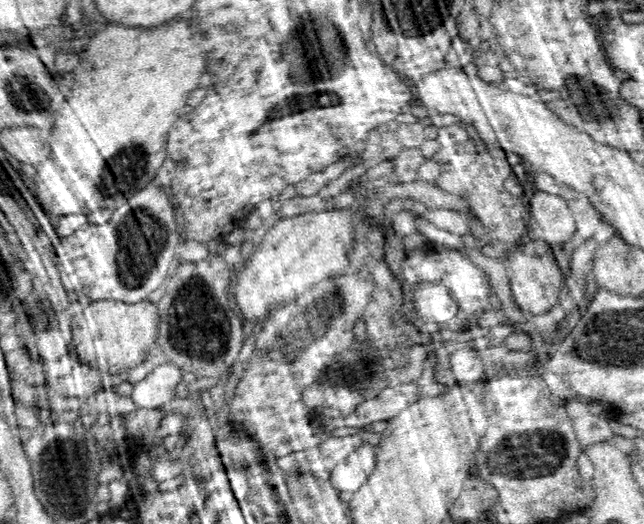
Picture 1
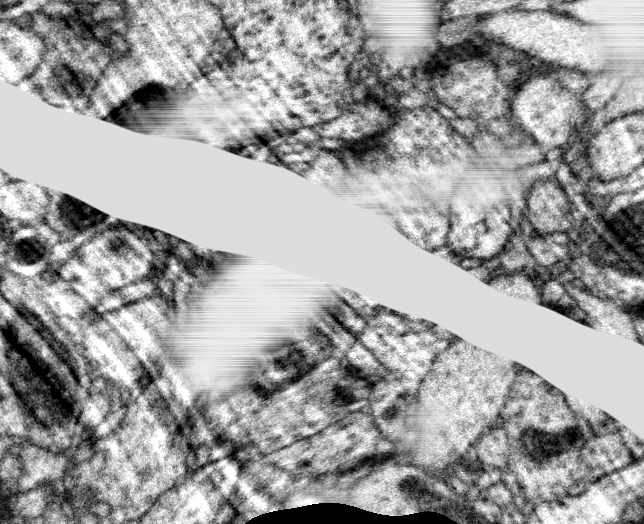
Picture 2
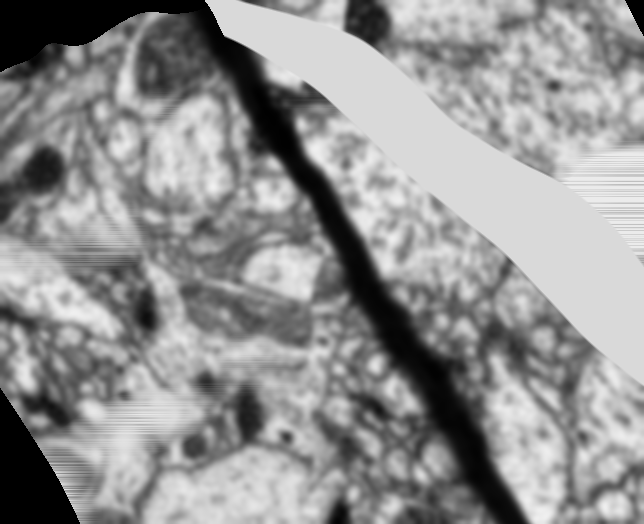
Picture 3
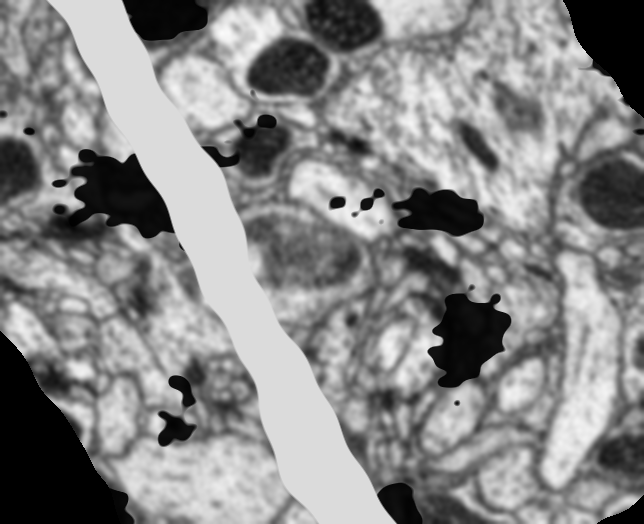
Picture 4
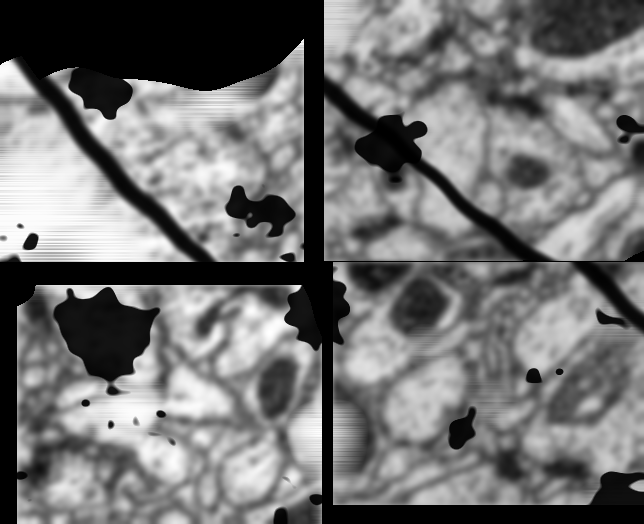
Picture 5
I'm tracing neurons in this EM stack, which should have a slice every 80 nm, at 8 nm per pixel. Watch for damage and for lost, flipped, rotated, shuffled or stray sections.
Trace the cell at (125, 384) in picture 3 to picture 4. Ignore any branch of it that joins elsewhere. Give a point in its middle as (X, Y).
(123, 348)

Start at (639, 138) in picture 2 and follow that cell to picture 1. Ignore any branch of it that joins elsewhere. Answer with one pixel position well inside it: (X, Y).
(626, 271)

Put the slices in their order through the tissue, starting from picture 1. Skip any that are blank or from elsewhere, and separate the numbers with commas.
1, 4, 3, 5, 2

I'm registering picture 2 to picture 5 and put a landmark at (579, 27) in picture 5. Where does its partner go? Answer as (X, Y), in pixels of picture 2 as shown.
(631, 253)

